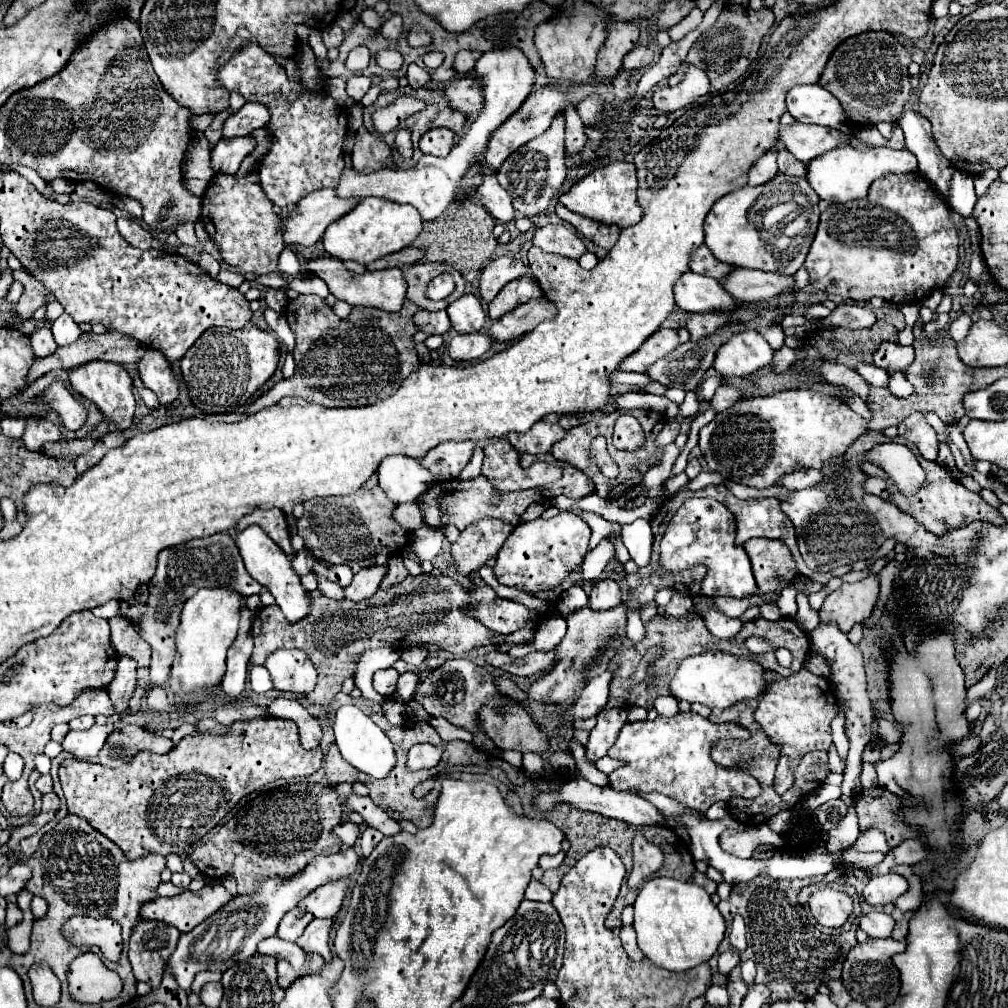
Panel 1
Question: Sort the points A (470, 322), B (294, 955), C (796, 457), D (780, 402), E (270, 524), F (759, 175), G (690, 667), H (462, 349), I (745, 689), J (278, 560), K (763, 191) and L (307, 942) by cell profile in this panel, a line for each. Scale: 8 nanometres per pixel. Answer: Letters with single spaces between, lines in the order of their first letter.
A
B
C D
E
F
G I
H
J
K
L

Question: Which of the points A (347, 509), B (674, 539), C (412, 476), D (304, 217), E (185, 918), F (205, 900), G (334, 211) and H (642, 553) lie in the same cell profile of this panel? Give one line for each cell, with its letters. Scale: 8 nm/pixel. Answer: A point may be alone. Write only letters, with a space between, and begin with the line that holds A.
A
B
C
D G
E F
H

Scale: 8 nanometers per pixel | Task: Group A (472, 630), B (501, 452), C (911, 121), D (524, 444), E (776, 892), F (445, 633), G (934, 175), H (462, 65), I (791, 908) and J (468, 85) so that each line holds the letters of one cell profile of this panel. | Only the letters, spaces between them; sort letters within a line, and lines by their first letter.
A F
B
C G
D
E I
H
J

